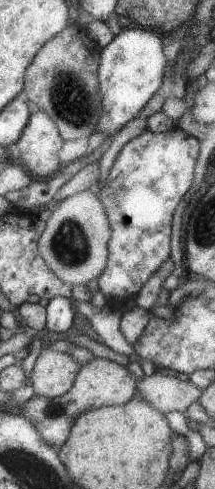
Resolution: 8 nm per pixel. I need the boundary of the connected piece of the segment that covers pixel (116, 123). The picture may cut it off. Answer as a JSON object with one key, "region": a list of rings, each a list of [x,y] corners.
{"region":[[[121,29],[112,40],[101,48],[97,64],[97,80],[99,80],[99,96],[103,112],[99,122],[91,134],[103,134],[107,140],[116,134],[127,120],[131,120],[139,112],[139,108],[153,96],[153,92],[161,86],[163,70],[167,58],[163,54],[163,42],[157,34],[147,29]]]}

